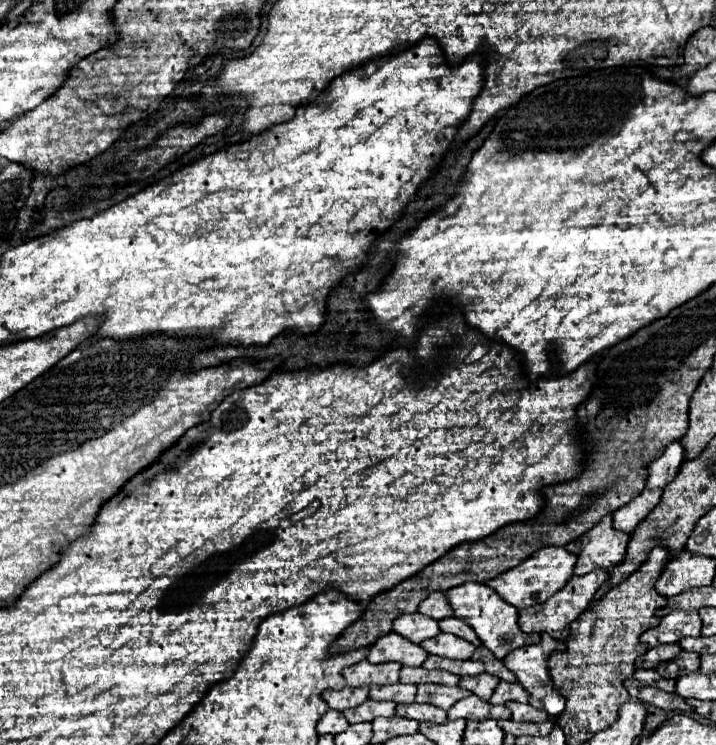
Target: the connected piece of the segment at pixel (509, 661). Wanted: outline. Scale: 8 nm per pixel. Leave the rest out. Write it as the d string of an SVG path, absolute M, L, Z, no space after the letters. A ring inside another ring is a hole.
M542 634L542 642L534 646L522 646L512 650L504 658L504 664L516 674L518 682L528 690L530 704L534 708L546 710L552 718L560 716L566 708L566 698L552 684L548 672L548 656L552 650L562 650L562 642L548 634Z

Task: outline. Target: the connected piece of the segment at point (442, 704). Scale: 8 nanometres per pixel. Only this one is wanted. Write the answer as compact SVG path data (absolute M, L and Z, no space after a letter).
M420 684L418 686L418 694L416 694L416 702L420 704L434 704L442 710L450 710L450 706L454 706L458 700L466 698L470 692L456 686L456 688L448 688L442 684Z

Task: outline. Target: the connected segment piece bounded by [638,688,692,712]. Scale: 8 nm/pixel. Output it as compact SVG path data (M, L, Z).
M642 688L638 698L642 702L650 702L650 704L662 708L662 710L682 710L682 712L690 712L692 710L682 696L670 694L670 692L658 690L658 688Z

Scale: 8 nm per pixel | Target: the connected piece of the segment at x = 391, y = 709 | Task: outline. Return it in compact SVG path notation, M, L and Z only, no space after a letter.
M366 700L356 708L344 710L344 716L350 724L372 722L378 716L394 716L394 714L396 714L396 702L374 702L374 700Z

